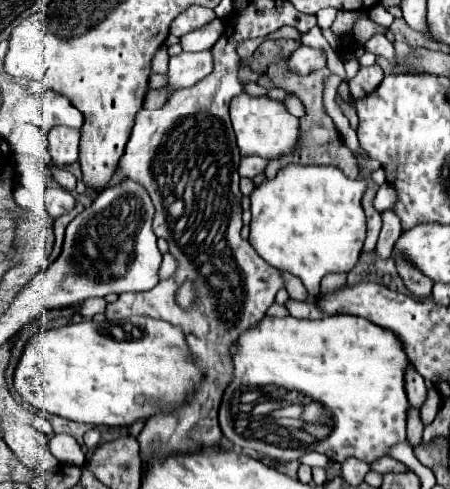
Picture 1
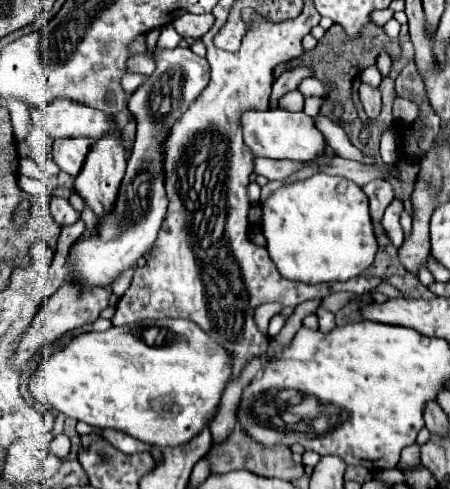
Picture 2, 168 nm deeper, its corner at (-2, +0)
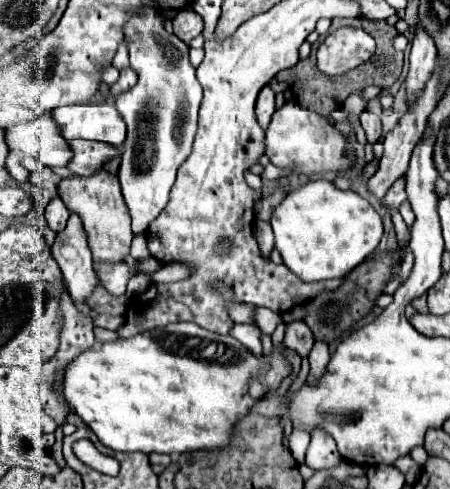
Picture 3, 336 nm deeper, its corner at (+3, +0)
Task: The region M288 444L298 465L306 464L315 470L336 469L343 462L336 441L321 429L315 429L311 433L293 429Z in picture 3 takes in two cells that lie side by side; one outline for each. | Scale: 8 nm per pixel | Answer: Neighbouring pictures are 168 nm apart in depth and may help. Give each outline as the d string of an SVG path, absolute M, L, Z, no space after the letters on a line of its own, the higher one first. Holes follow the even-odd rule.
M293 429L289 439L289 451L298 465L305 464L308 445L310 445L311 433L300 429Z
M315 429L311 432L310 445L305 457L306 466L312 469L336 469L343 462L342 455L338 453L336 441L331 436Z

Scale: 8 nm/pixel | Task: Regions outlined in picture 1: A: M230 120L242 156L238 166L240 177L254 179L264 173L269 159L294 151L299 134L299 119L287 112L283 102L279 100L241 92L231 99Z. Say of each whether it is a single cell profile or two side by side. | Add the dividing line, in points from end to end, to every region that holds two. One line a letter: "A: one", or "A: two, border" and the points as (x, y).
A: two, border (242, 157), (259, 155), (267, 161)

